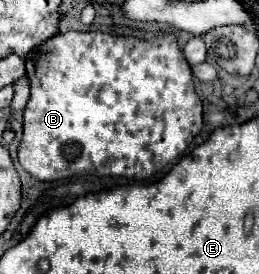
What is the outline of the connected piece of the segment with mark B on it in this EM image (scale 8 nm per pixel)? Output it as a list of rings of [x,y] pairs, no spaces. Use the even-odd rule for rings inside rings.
[[[98,30],[56,34],[28,54],[26,72],[30,76],[32,96],[24,110],[24,136],[22,136],[22,142],[18,148],[18,162],[36,180],[50,182],[50,180],[70,178],[70,176],[76,176],[82,172],[100,172],[102,176],[124,176],[124,178],[144,180],[144,178],[150,178],[152,174],[156,174],[158,170],[162,170],[174,158],[178,158],[188,148],[188,144],[194,140],[194,136],[202,130],[202,100],[194,90],[190,64],[186,62],[184,54],[178,46],[178,38],[174,34],[166,34],[156,40],[142,40],[142,38],[108,34],[108,32],[98,32]]]

